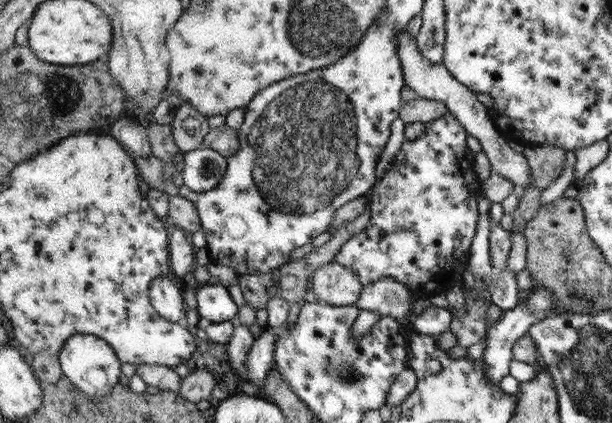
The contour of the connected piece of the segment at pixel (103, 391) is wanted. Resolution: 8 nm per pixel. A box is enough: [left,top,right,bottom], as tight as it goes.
[59,334,121,402]

